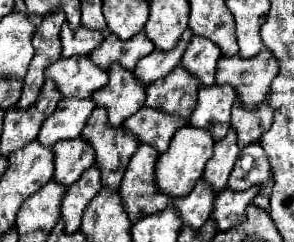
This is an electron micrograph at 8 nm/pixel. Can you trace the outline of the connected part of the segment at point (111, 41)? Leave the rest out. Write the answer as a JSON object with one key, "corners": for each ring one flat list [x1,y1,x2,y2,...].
{"corners":[[139,32,129,40,119,40,115,34,109,34,99,48,95,48,95,52,91,52,91,62,97,64,101,70,109,70,111,64,121,64,125,70,133,70,135,64,147,56,151,50,155,50,155,46,151,44,151,40]]}

